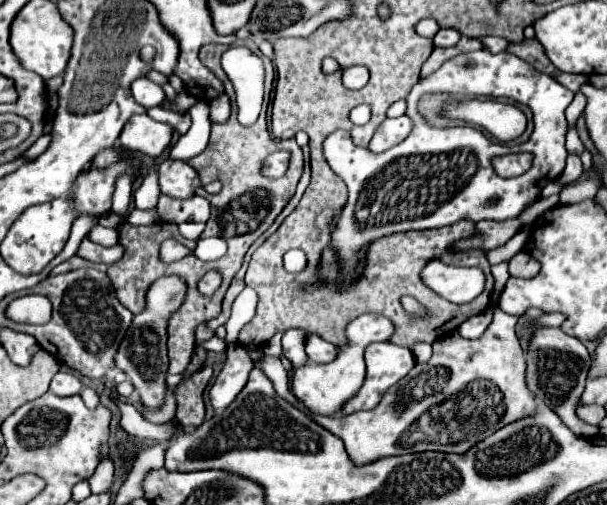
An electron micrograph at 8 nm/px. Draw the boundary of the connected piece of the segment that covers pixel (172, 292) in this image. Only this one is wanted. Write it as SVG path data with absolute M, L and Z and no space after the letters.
M163 275L155 279L155 283L147 291L147 301L145 309L133 317L131 327L127 329L119 351L115 355L115 365L127 373L129 381L135 385L139 393L139 401L147 407L155 407L163 401L165 397L165 377L167 377L167 321L171 315L181 307L185 293L187 293L187 283L179 275Z

